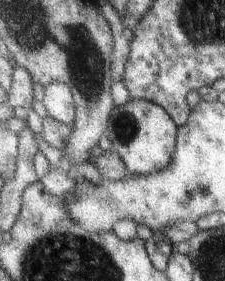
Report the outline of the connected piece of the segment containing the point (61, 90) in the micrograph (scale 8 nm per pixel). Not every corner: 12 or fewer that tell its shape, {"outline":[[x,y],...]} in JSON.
{"outline":[[67,82],[45,88],[48,114],[74,125],[78,106]]}

